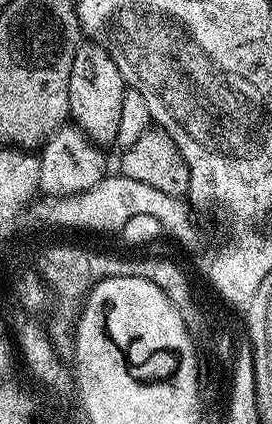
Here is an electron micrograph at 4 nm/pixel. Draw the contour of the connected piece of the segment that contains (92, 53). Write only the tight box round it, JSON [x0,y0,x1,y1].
[69,40,126,147]

